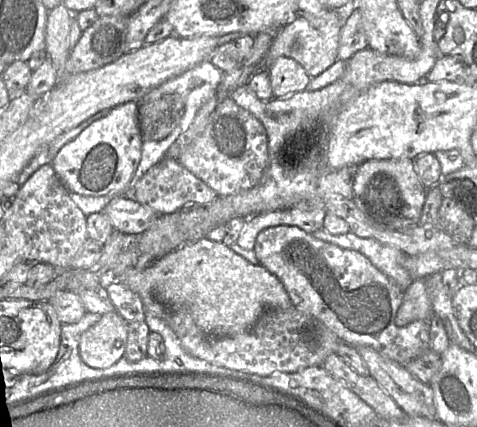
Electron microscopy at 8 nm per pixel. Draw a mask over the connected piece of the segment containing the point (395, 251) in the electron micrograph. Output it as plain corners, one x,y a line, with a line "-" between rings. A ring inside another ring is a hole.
320,228
311,234
325,242
360,252
403,292
414,280
404,266
407,255
394,246
384,244
373,238
359,237
351,231
341,235
334,235
324,228

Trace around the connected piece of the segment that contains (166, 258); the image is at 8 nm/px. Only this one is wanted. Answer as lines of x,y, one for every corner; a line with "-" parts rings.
208,237
186,243
158,258
150,267
128,267
117,276
143,299
155,299
191,315
207,335
232,336
248,331
266,309
292,307
283,283
261,264
253,264
223,242

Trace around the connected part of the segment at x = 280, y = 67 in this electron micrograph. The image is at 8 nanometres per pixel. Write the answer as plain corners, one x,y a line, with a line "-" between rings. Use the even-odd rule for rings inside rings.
278,57
267,68
273,98
285,98
304,91
311,77
304,68
289,57

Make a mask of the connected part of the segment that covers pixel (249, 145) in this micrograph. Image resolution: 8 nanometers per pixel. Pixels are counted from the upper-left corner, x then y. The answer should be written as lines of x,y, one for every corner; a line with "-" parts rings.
231,98
217,105
204,130
195,137
177,160
219,196
254,187
268,163
268,137
263,124

